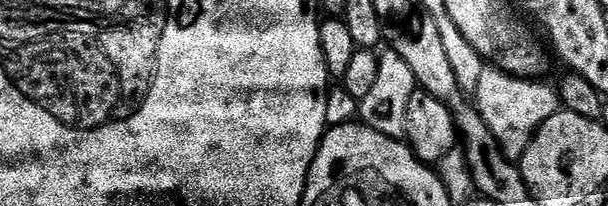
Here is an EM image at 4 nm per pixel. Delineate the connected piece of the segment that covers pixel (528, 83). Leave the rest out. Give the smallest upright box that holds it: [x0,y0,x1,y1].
[473,67,561,162]

